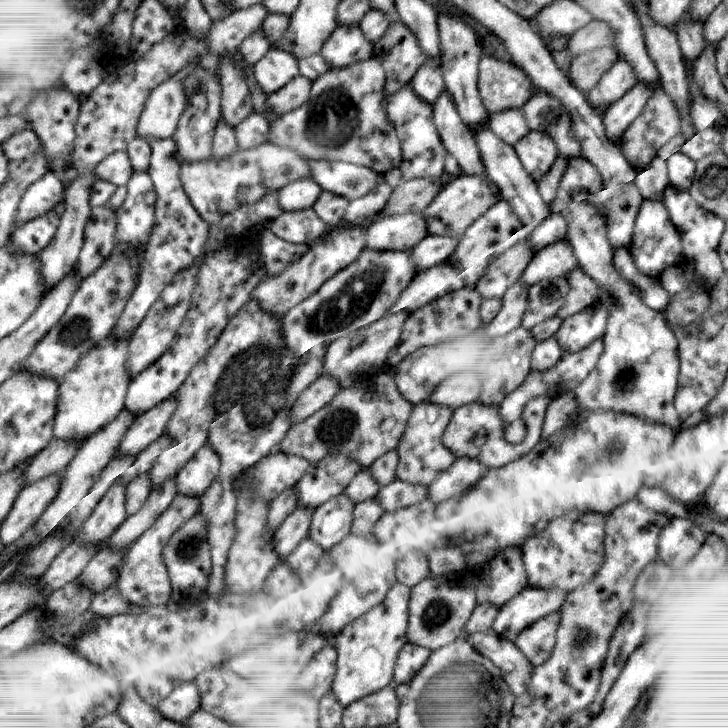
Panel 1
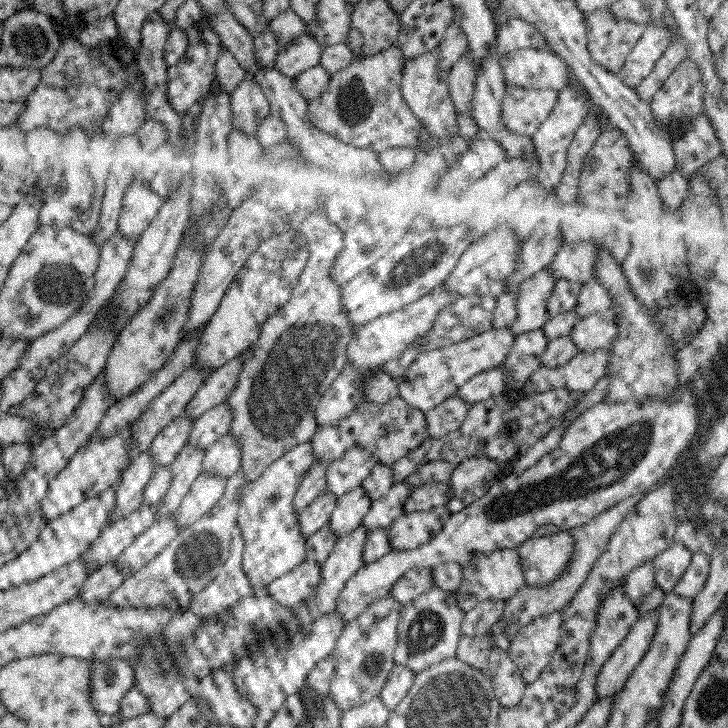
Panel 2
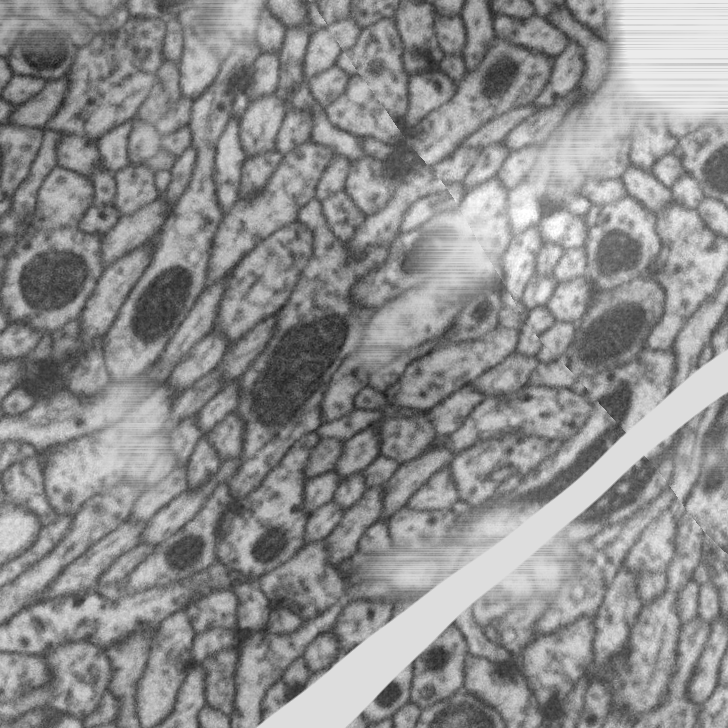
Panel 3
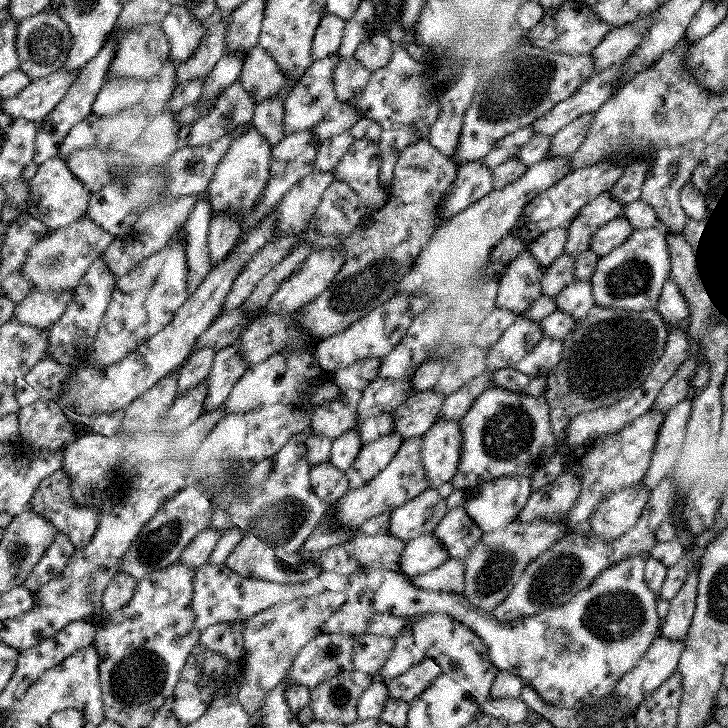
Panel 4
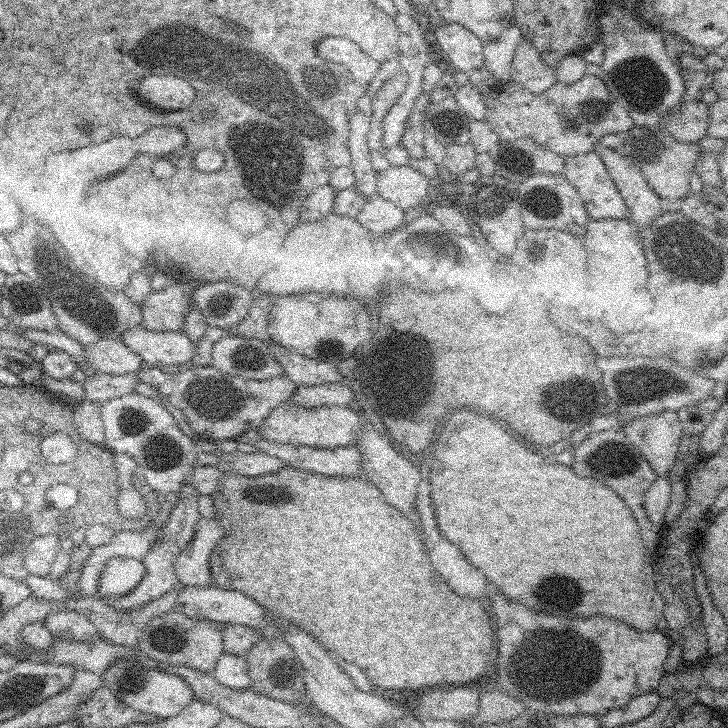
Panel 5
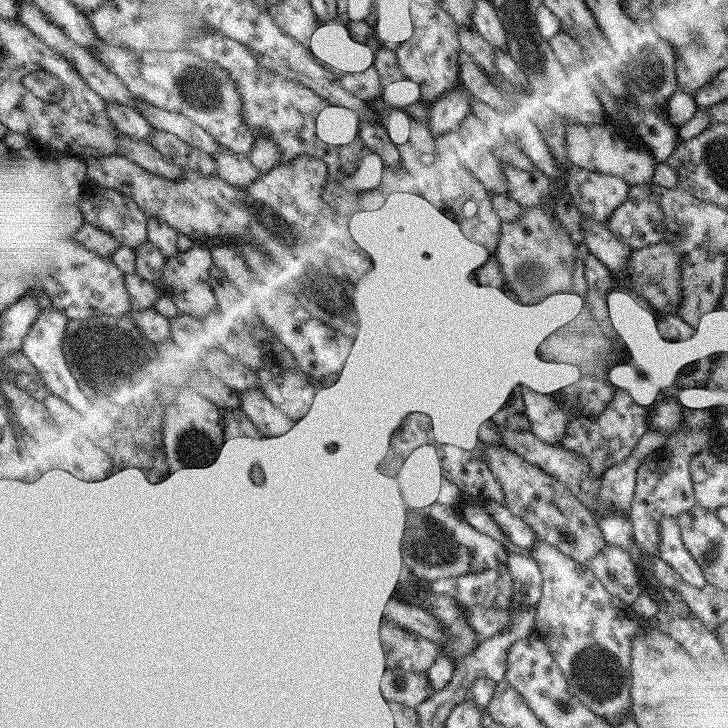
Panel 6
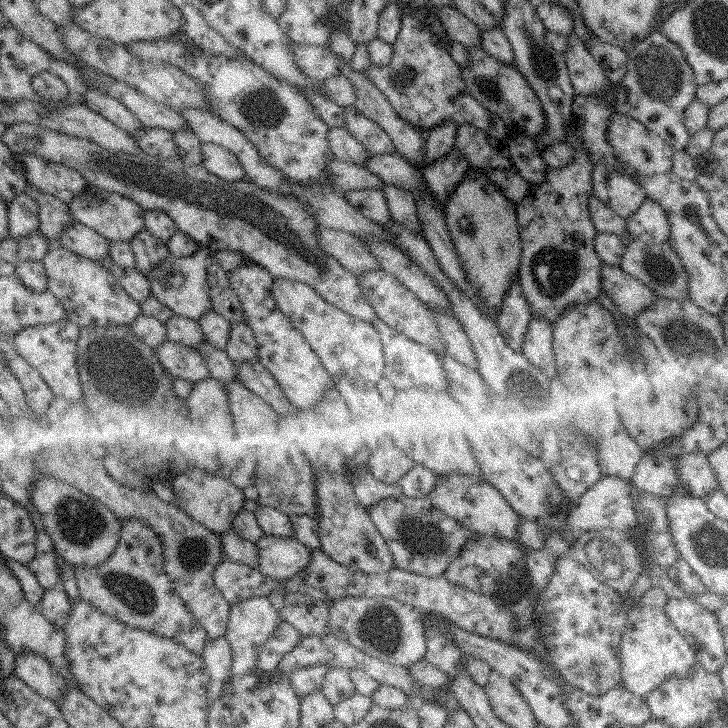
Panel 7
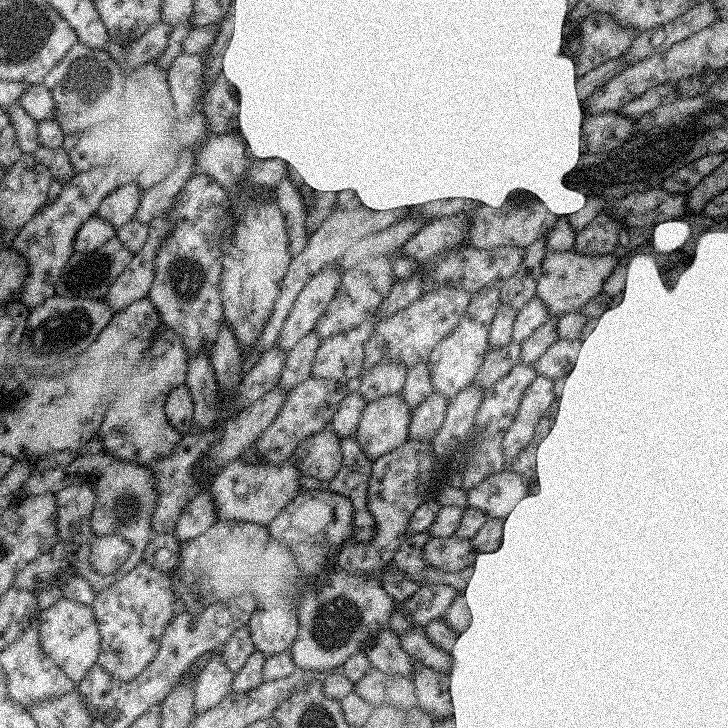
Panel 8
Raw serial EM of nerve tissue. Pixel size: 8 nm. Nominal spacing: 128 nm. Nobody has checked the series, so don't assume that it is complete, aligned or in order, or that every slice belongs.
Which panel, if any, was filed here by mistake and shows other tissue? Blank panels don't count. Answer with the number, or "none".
5

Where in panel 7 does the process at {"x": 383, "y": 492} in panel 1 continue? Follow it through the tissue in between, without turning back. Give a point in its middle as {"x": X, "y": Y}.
{"x": 255, "y": 426}

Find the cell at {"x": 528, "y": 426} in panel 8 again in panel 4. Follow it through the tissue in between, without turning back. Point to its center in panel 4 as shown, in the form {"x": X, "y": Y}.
{"x": 505, "y": 435}

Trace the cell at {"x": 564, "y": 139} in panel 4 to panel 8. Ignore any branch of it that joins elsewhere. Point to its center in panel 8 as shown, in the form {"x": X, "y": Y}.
{"x": 667, "y": 93}

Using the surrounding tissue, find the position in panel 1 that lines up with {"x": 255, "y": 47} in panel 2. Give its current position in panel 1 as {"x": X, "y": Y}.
{"x": 242, "y": 60}

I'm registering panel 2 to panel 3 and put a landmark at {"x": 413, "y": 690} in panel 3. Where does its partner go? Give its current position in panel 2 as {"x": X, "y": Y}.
{"x": 400, "y": 662}

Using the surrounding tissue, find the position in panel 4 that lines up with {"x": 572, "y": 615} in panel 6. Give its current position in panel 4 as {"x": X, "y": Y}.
{"x": 162, "y": 619}

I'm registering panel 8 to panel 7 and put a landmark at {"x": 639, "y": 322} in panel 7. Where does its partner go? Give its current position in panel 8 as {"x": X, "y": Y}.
{"x": 100, "y": 323}

